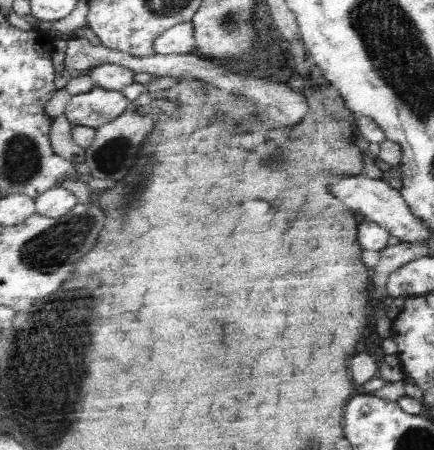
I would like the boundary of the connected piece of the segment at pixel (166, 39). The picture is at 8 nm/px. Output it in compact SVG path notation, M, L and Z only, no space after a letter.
M192 22L178 23L154 39L154 53L180 55L195 51L195 32Z

